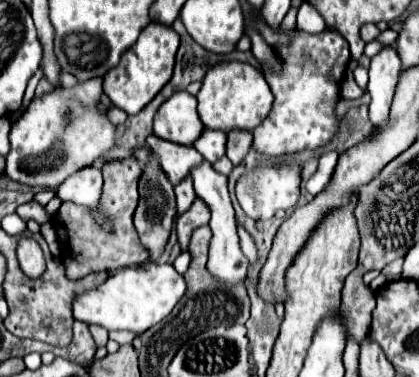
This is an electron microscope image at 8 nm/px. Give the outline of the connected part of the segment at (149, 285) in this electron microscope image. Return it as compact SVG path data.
M142 263L136 267L120 269L114 275L110 275L100 287L82 293L74 299L72 311L74 319L84 321L86 325L102 325L108 331L112 329L128 329L136 335L148 331L156 323L160 323L174 305L182 299L186 293L184 277L172 267L172 265L160 265L160 263Z

